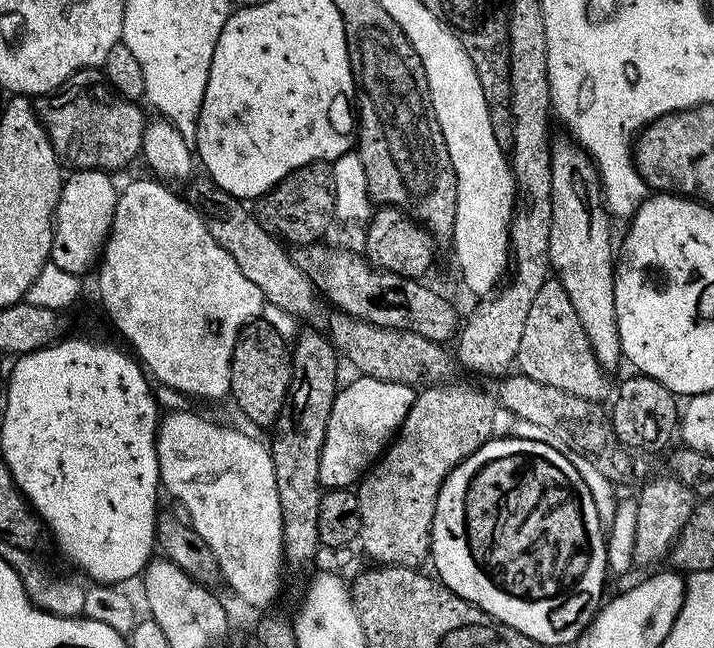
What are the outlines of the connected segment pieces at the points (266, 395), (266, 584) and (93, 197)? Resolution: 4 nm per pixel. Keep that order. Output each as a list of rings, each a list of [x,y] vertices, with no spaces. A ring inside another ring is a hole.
[[[263,318],[250,321],[238,334],[230,366],[230,396],[231,399],[236,399],[241,414],[252,424],[275,425],[276,419],[280,417],[282,406],[286,402],[291,377],[292,353],[289,341],[284,340],[282,334],[278,334],[278,330],[274,330],[274,326],[270,326]]]
[[[172,412],[165,420],[163,417],[159,421],[156,429],[156,453],[158,454],[158,470],[163,491],[165,493],[168,491],[188,511],[186,519],[193,530],[206,542],[206,546],[210,546],[220,567],[223,583],[225,585],[228,583],[252,608],[264,608],[267,604],[274,603],[276,595],[280,592],[280,564],[285,563],[285,558],[284,539],[282,538],[282,506],[278,502],[278,486],[274,482],[274,462],[271,451],[265,445],[263,448],[254,437],[247,436],[246,433],[239,432],[236,428],[223,428],[222,425],[215,424],[214,421],[207,420],[206,417],[199,416],[196,412]]]
[[[98,168],[72,170],[65,175],[52,225],[50,263],[80,276],[99,261],[115,218],[118,185],[109,173]]]

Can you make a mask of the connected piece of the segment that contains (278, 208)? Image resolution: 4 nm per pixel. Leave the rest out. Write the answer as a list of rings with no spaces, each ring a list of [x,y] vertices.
[[[317,162],[294,170],[255,201],[254,211],[261,226],[281,241],[292,246],[317,243],[323,237],[320,235],[334,224],[336,214],[331,167]]]

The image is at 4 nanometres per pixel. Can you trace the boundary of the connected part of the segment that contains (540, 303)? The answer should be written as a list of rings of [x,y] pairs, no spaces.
[[[555,278],[547,279],[534,297],[533,306],[526,317],[521,345],[518,346],[515,367],[523,375],[534,378],[534,382],[578,394],[587,400],[600,402],[605,399],[603,396],[608,392],[609,377],[600,367],[582,322],[578,322],[570,294],[566,294],[560,281]]]

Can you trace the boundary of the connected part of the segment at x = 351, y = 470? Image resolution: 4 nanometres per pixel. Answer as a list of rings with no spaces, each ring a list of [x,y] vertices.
[[[357,375],[334,398],[326,438],[320,451],[318,474],[325,489],[355,485],[368,472],[396,436],[416,400],[415,387]]]

